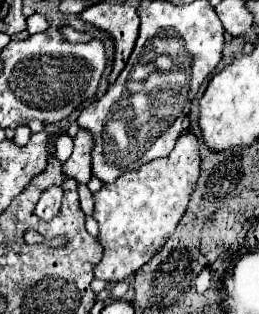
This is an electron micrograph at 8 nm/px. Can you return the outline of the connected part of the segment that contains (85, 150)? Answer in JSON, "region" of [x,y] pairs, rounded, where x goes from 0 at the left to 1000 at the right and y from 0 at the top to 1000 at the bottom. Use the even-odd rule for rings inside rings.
{"region":[[[301,411],[286,436],[278,500],[247,525],[247,551],[286,564],[301,583],[347,576],[347,468],[363,468],[363,443],[347,443],[347,417]]]}

